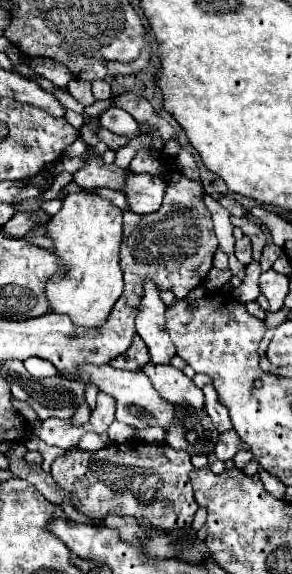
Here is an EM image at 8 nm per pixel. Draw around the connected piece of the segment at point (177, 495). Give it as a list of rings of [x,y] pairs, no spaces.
[[[130,440],[124,444],[110,444],[96,452],[70,448],[52,462],[52,478],[70,492],[74,508],[86,518],[104,520],[114,512],[118,516],[136,518],[144,528],[172,532],[174,528],[188,528],[198,510],[188,482],[190,468],[192,464],[186,452],[178,452],[168,444]]]

